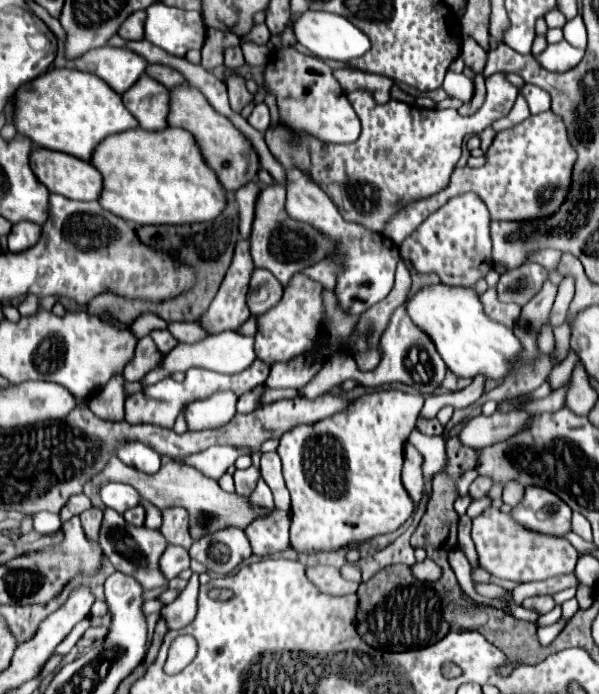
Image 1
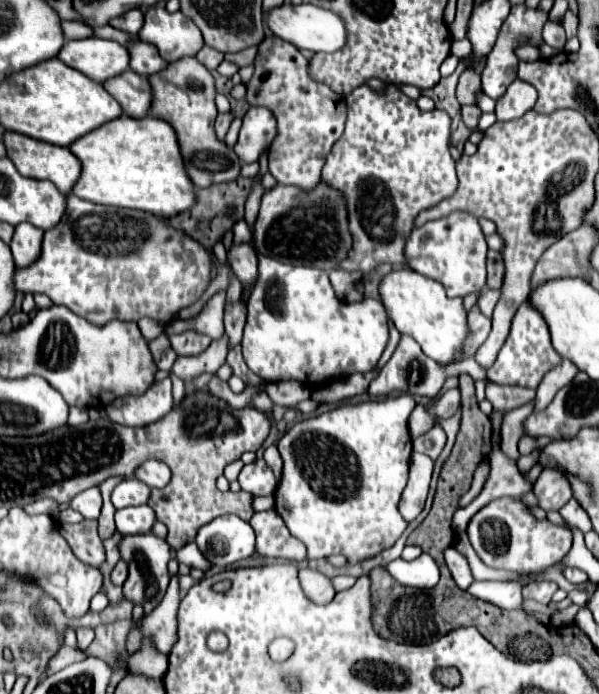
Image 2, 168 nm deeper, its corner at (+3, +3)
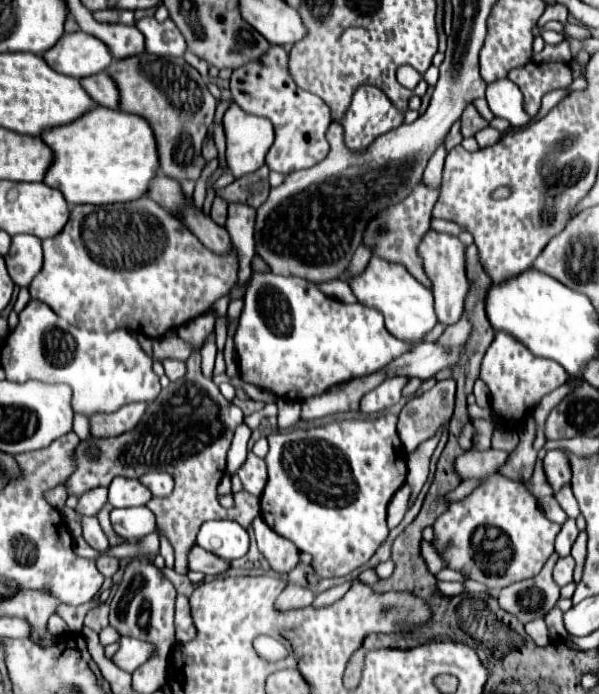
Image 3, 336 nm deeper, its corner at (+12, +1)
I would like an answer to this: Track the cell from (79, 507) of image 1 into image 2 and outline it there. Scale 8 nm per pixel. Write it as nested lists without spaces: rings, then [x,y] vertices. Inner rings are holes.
[[[91,487],[71,501],[71,509],[79,511],[85,519],[97,519],[101,513],[101,491],[99,487]]]

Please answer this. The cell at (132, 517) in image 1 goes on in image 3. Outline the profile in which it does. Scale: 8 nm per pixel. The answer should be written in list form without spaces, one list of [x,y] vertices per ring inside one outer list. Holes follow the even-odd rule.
[[[134,507],[134,509],[112,509],[110,513],[112,527],[124,539],[142,539],[148,533],[156,531],[154,513],[148,507]]]

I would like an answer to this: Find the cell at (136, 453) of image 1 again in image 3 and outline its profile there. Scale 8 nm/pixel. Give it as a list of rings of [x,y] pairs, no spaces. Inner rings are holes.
[[[150,471],[148,475],[140,477],[140,483],[144,483],[154,497],[168,497],[174,489],[174,481],[164,471]]]

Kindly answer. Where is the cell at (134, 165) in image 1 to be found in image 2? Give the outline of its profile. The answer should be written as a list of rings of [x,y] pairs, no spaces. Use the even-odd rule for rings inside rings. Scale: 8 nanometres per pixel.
[[[123,113],[117,121],[107,121],[81,141],[73,141],[69,149],[81,161],[81,175],[71,191],[85,201],[141,209],[163,217],[193,207],[195,189],[185,173],[177,137],[173,127],[161,119],[151,115],[133,119]]]

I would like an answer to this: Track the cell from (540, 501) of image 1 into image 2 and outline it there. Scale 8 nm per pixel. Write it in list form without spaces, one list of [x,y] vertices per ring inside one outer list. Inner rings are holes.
[[[545,469],[539,475],[533,493],[537,495],[539,505],[545,511],[549,511],[549,509],[559,511],[573,497],[569,479],[559,469]]]

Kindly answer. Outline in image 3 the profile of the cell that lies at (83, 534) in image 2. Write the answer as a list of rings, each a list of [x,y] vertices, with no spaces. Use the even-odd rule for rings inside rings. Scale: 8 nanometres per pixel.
[[[98,557],[96,559],[96,567],[98,571],[104,575],[104,577],[112,577],[118,569],[118,559],[112,559],[112,557]]]

